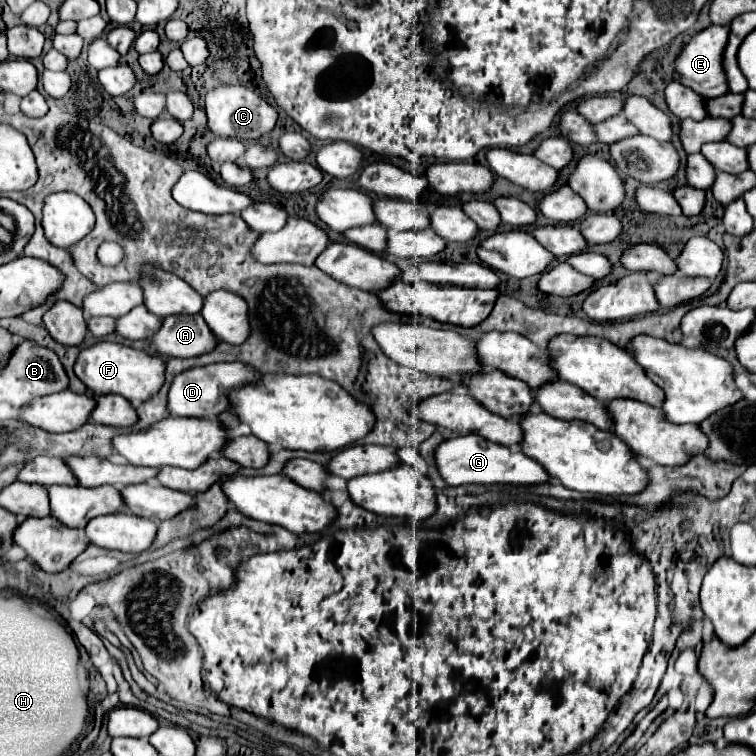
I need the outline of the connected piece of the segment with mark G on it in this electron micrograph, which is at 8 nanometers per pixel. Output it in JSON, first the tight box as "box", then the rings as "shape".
{"box":[435,434,549,486],"shape":[[[465,434],[443,440],[435,448],[435,464],[449,486],[463,484],[539,484],[547,482],[549,474],[545,468],[537,464],[533,458],[525,456],[519,448],[509,448],[503,444],[495,444],[479,434]]]}

